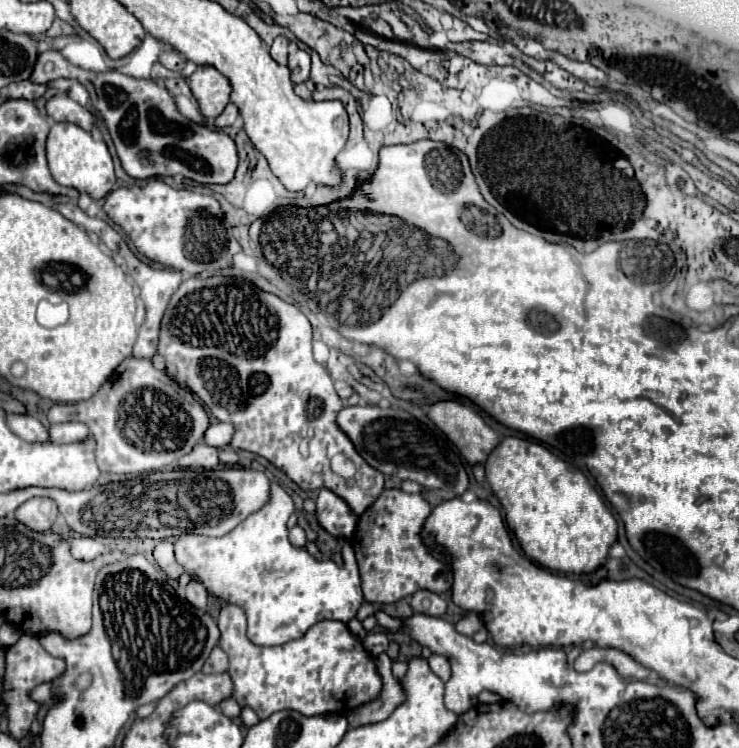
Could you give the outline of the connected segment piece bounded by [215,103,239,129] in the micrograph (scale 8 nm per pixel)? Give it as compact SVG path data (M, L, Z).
M229 103L227 107L225 107L225 111L215 119L215 125L219 127L219 129L223 129L223 127L229 127L229 125L233 125L233 121L239 117L239 109L233 105L233 103Z

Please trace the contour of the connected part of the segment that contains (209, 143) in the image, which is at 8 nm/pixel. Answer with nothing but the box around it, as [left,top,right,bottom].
[31,49,239,185]

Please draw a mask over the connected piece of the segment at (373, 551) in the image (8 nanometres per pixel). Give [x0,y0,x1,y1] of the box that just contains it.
[351,489,449,603]

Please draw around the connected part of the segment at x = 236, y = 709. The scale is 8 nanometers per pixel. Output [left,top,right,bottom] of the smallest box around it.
[219,697,241,719]

